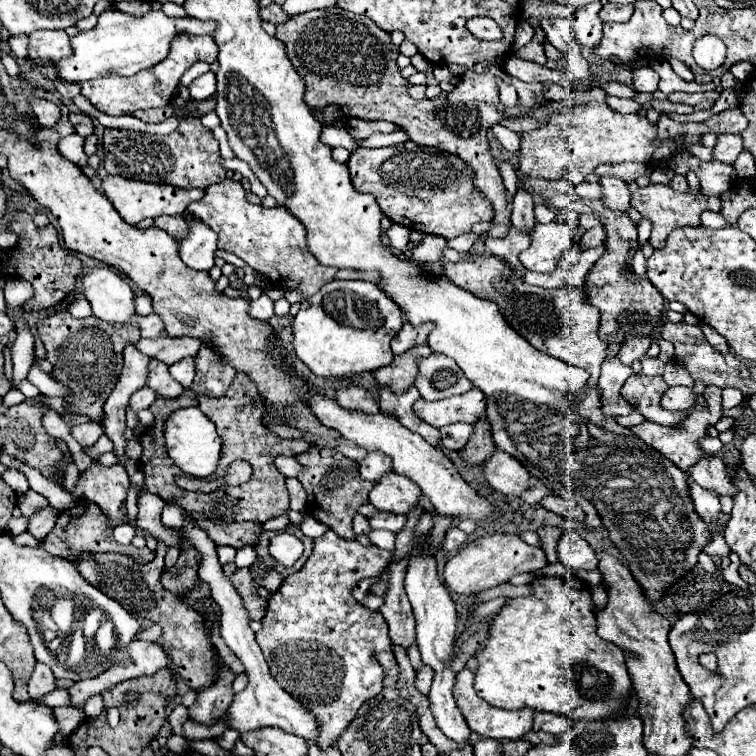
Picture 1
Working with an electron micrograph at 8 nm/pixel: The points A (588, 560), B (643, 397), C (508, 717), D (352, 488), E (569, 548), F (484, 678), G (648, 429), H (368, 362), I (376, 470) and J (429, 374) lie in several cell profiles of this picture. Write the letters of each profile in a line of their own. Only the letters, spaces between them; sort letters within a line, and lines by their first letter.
A E
B
C
D
F
G
H
I
J

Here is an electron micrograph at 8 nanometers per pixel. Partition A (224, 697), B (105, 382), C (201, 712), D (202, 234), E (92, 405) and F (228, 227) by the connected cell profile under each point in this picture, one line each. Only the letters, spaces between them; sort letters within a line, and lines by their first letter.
A C
B E
D
F

